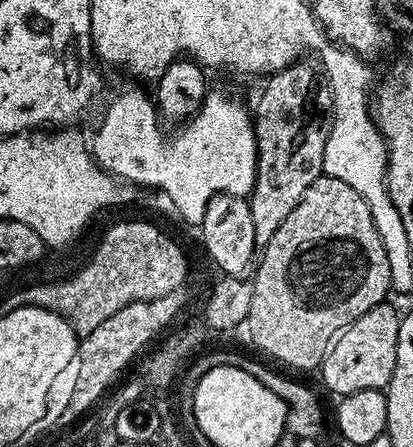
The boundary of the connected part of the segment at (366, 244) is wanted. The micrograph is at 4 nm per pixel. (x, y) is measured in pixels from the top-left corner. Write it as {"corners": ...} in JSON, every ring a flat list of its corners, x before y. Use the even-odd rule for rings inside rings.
{"corners":[[326,175,319,176,302,194,302,198,294,206,294,210,287,215,286,220,275,231,269,244,259,253,258,263,254,268,255,272,256,277,252,276,250,280,253,297,250,298,246,329,248,328,249,334,252,335,253,342,265,352,265,354,263,353,265,357,273,356,274,359,281,360,282,363,289,364,292,368,319,369,321,362,324,360,324,355,332,347,333,340,344,329,350,327,355,320,362,318,362,314,366,314,366,310,385,303,389,299,392,286,390,282,390,261,386,259,386,246,382,246,382,238,378,238,378,230,374,226,374,218,370,218,370,206,366,206,366,202,362,198,362,194,358,194,358,190,346,186,346,182,338,182,338,178,330,178]]}

